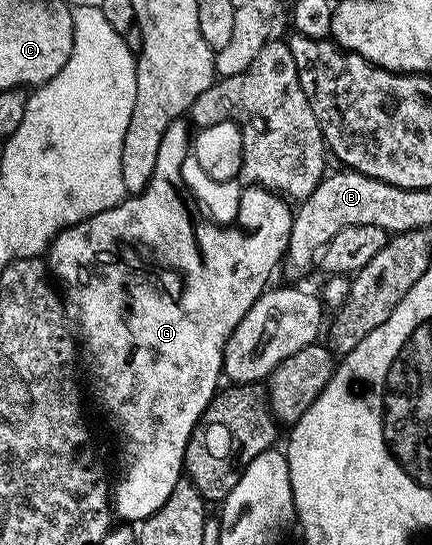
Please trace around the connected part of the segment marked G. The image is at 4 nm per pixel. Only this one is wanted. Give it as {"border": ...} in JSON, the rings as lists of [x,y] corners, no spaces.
{"border":[[[184,120],[172,121],[163,131],[163,140],[159,143],[159,155],[155,159],[155,171],[147,183],[147,187],[136,195],[126,196],[115,207],[103,211],[99,215],[91,215],[86,221],[80,221],[77,225],[69,225],[62,229],[54,237],[47,250],[47,265],[52,276],[61,280],[60,288],[63,290],[63,301],[67,306],[67,316],[75,326],[75,337],[79,342],[79,361],[82,366],[89,368],[89,373],[97,377],[93,389],[101,400],[101,405],[113,416],[117,429],[121,432],[121,449],[125,452],[125,474],[116,478],[111,489],[111,509],[114,514],[121,516],[120,520],[125,523],[140,523],[147,520],[163,503],[167,503],[167,495],[175,491],[175,487],[183,479],[185,468],[185,452],[187,443],[203,415],[203,411],[213,402],[219,392],[219,386],[223,381],[223,370],[225,367],[225,344],[233,333],[234,327],[251,311],[255,299],[259,299],[270,284],[269,276],[278,272],[282,264],[285,248],[289,246],[291,235],[291,223],[293,222],[294,210],[286,198],[276,194],[271,189],[264,187],[245,187],[242,191],[242,199],[239,203],[238,215],[235,223],[197,225],[197,217],[193,214],[190,194],[187,192],[183,175],[180,168],[186,154],[191,149],[191,129]]]}

